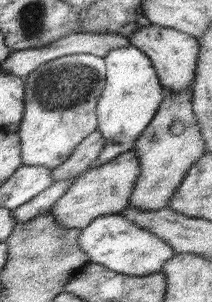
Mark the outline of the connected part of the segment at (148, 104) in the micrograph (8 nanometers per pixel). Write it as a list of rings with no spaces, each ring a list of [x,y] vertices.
[[[118,47],[107,52],[106,84],[100,92],[100,99],[96,103],[98,117],[97,131],[106,140],[103,152],[99,159],[93,162],[91,168],[113,161],[115,157],[131,151],[135,141],[153,121],[157,115],[157,108],[163,99],[164,87],[159,83],[159,78],[153,69],[151,60],[137,47]]]

